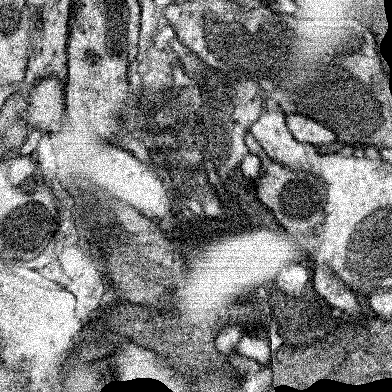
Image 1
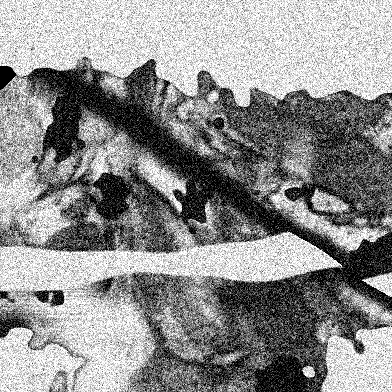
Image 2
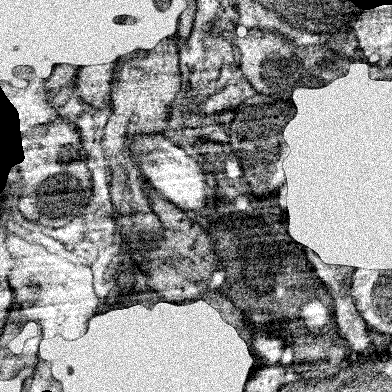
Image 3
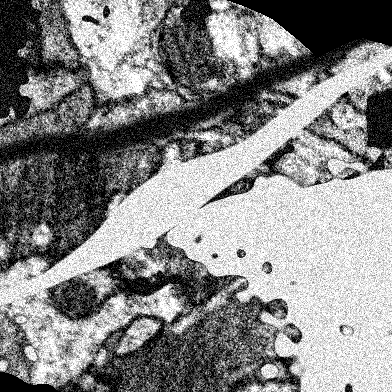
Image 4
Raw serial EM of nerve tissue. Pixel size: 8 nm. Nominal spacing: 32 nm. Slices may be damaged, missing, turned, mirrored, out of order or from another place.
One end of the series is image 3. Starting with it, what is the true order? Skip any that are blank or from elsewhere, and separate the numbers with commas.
3, 1, 2, 4

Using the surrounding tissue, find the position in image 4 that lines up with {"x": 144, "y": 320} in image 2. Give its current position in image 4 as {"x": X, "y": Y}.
{"x": 126, "y": 100}

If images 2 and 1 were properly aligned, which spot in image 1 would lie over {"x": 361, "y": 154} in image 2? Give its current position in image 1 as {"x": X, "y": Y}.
{"x": 341, "y": 81}

